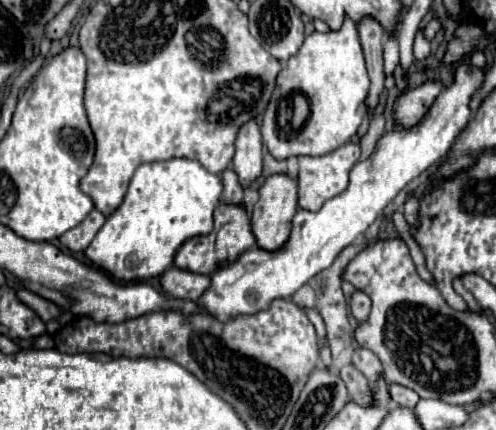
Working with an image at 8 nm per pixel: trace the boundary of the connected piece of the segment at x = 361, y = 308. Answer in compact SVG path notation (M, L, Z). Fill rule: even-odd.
M357 290L357 292L351 296L351 312L353 312L353 316L355 316L359 322L367 320L367 318L369 318L369 312L371 312L371 298L369 298L365 292Z

